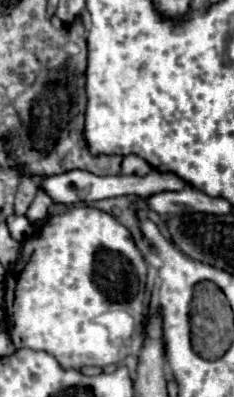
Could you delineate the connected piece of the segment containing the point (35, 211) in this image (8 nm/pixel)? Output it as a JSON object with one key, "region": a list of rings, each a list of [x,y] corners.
{"region":[[[38,190],[36,198],[32,200],[32,204],[28,206],[26,210],[26,218],[34,224],[38,222],[40,218],[46,218],[48,216],[48,206],[50,206],[50,198],[46,198],[46,194],[42,194],[42,190]]]}

